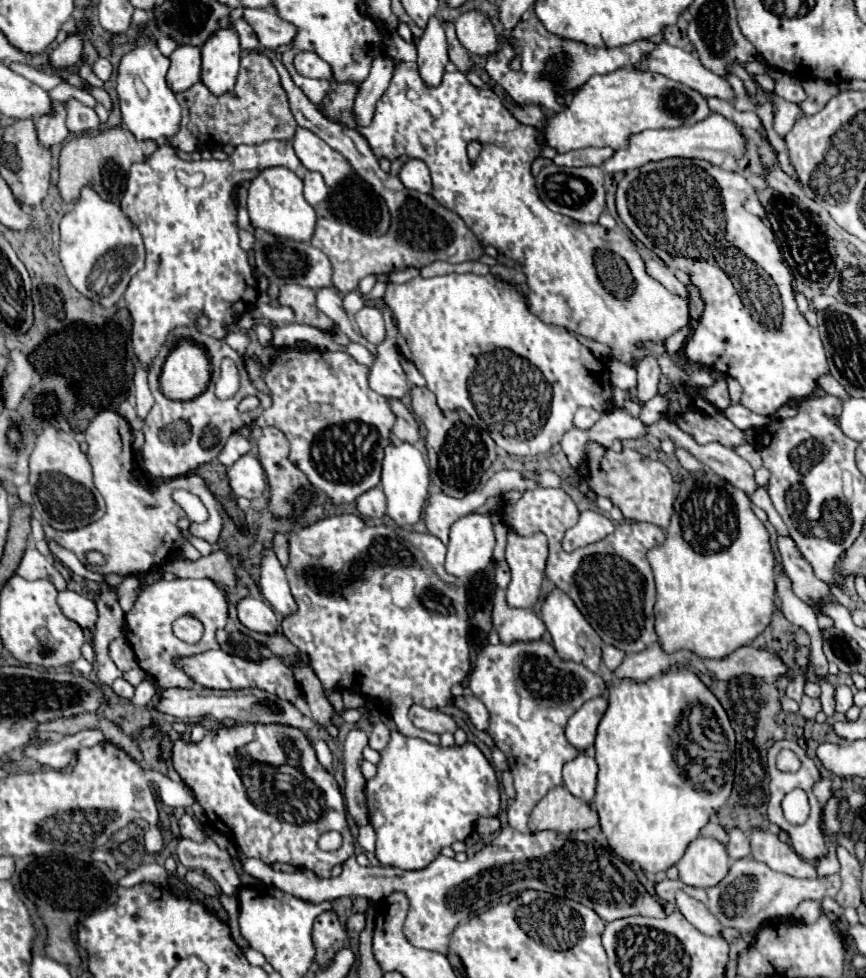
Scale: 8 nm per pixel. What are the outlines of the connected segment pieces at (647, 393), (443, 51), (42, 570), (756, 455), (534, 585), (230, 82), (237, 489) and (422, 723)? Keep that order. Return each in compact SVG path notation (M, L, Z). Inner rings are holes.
M644 358L638 364L638 402L646 404L650 398L656 396L658 390L658 380L660 380L660 368L654 358Z
M434 16L430 18L424 36L416 44L418 52L418 72L420 78L424 80L426 86L440 86L444 68L448 64L448 46L446 46L446 36L444 28L440 26L440 18Z
M28 548L22 556L22 562L16 570L18 576L26 578L26 580L38 580L38 578L44 578L44 580L50 580L58 592L66 590L66 582L64 578L58 574L58 570L52 566L52 562L48 558L44 558L36 548Z
M742 444L742 446L738 446L738 448L734 448L734 452L738 454L738 456L742 456L742 458L746 458L752 468L757 470L762 465L762 458L760 456L759 450L752 444Z
M508 534L506 562L510 566L510 584L506 588L506 602L510 608L532 608L538 602L546 558L548 544L544 534Z
M218 30L202 46L202 84L214 94L222 96L236 84L240 68L240 42L234 30Z
M244 454L236 460L236 464L228 468L228 478L234 496L244 496L248 500L258 498L266 488L264 468L252 454Z
M412 706L410 708L410 718L418 728L434 732L434 734L444 734L444 732L454 734L458 730L452 716L448 716L448 714L440 712L440 710L426 710L422 706Z

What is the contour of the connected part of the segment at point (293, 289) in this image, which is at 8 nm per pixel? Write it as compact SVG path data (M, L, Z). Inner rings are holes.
M284 284L280 288L280 304L290 306L296 314L296 322L310 324L320 330L334 330L334 322L316 308L316 292L298 284Z

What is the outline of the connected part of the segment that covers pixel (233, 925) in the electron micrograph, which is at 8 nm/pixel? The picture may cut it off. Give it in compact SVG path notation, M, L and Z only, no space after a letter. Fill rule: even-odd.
M218 896L218 898L220 898L220 902L222 902L222 906L224 906L224 910L228 912L229 916L228 926L230 928L231 935L234 941L241 949L246 950L246 948L249 947L249 944L243 938L240 932L238 924L238 915L239 915L238 900L234 900L234 896Z

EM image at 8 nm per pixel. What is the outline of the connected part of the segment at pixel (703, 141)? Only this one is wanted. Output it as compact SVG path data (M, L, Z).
M710 114L708 118L700 120L700 124L694 126L684 126L684 128L662 128L662 130L644 130L638 134L632 134L628 138L628 146L616 150L608 160L604 160L602 168L608 174L614 172L626 172L632 168L640 168L646 162L656 162L664 158L702 158L708 160L716 166L724 162L726 156L740 158L744 152L744 136L742 132L734 126L734 122L726 120L720 114Z

